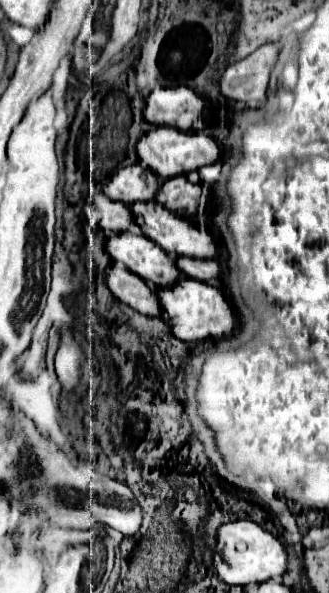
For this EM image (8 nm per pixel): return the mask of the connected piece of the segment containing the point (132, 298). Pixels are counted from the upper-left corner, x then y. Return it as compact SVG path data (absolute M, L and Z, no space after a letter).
M114 265L108 269L106 283L116 299L130 305L134 311L150 317L162 315L162 307L158 307L158 295L154 295L154 289L144 279L138 279L138 275L130 273L126 265Z

